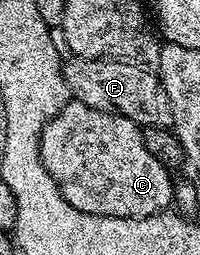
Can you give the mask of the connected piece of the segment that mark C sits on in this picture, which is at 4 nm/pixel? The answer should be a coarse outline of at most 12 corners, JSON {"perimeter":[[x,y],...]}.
{"perimeter":[[74,99],[39,161],[89,215],[168,212],[172,174],[133,119]]}

